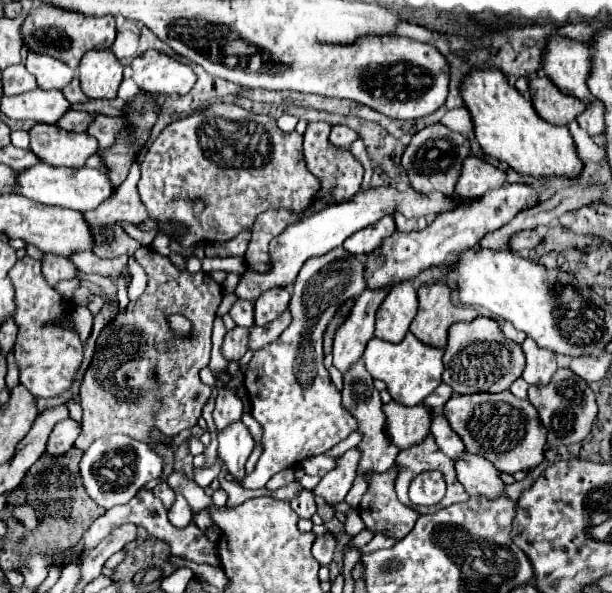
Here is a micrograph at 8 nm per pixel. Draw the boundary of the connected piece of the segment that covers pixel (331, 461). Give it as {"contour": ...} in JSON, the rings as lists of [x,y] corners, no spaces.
{"contour":[[[322,454],[310,456],[310,458],[302,460],[302,466],[304,466],[306,474],[323,477],[336,466],[336,459],[322,456]]]}

